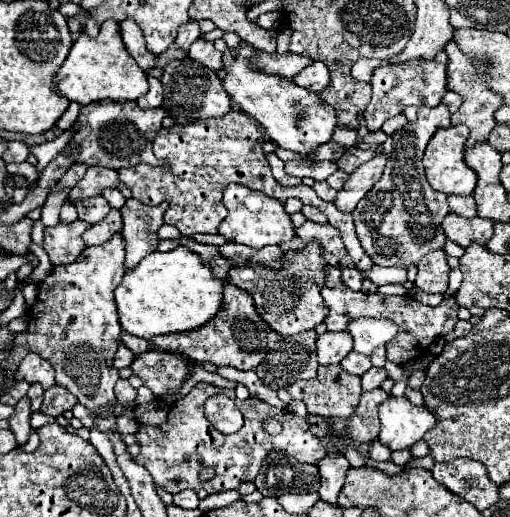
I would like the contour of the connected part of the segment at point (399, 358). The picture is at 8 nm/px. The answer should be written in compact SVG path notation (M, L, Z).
M322 286L320 290L324 302L328 304L328 316L324 320L324 324L328 326L328 330L346 330L348 322L354 320L354 318L360 318L360 316L370 316L370 318L388 318L392 322L398 324L400 332L396 338L392 338L388 344L386 344L386 358L390 362L396 362L396 364L408 364L420 356L416 356L422 348L428 348L434 340L442 338L444 334L452 332L456 322L458 322L458 302L456 302L456 296L450 294L450 296L444 296L444 300L436 306L436 308L430 308L430 306L424 306L420 304L418 300L410 298L410 296L384 296L384 294L364 294L364 292L354 292L346 286L336 286L336 288L326 288Z

